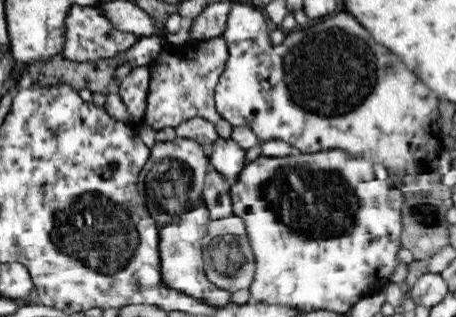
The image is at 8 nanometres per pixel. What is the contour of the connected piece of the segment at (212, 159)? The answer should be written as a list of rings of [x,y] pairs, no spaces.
[[[218,137],[211,146],[211,152],[206,153],[211,169],[221,173],[226,181],[233,185],[238,172],[247,164],[245,150],[231,138]]]

